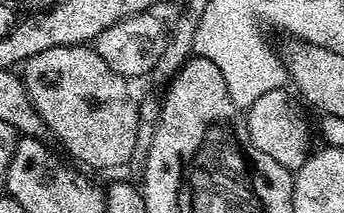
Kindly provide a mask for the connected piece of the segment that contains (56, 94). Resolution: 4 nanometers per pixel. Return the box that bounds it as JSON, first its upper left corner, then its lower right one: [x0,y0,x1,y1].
[25,45,138,170]

